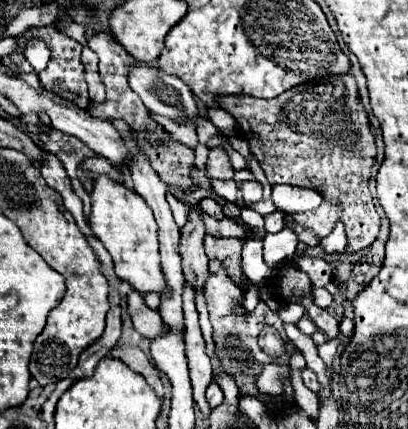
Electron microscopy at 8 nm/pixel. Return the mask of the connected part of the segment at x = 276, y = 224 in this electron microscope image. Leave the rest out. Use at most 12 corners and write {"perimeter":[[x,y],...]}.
{"perimeter":[[277,209],[265,215],[265,231],[279,233],[285,213]]}

